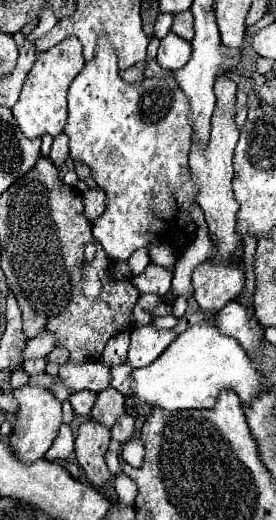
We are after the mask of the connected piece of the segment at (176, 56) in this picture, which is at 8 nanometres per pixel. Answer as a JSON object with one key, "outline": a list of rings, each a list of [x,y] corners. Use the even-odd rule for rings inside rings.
{"outline":[[[168,33],[164,39],[160,39],[158,49],[158,63],[164,69],[176,71],[188,63],[192,55],[192,45],[186,39],[180,39],[176,33]]]}

